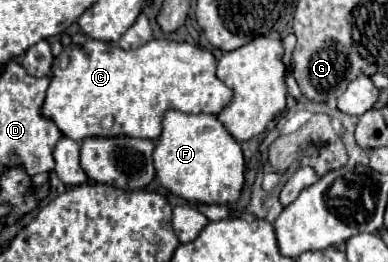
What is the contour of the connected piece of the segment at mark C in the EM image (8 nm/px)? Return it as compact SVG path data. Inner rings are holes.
M88 39L84 45L68 45L52 63L52 79L46 91L44 105L40 109L42 117L56 123L64 137L82 141L86 137L142 137L158 139L162 131L162 117L168 109L182 113L212 113L218 115L232 99L232 89L228 89L216 77L216 59L210 51L200 49L190 43L152 39L138 49L124 51L118 45ZM112 119L112 125L100 125Z

